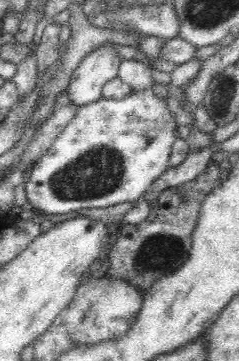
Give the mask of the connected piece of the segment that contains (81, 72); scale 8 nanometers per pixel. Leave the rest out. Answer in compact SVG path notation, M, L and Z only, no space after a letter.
M113 42L101 44L92 49L72 71L68 92L71 102L81 107L102 96L102 85L118 75L123 57Z

